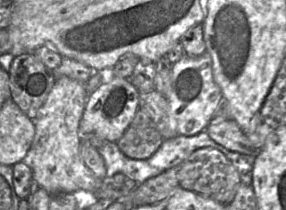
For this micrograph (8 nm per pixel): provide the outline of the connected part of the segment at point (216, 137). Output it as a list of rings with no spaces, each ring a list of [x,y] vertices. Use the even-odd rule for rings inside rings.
[[[211,120],[205,132],[213,141],[229,151],[253,156],[258,154],[258,150],[234,120],[223,122],[212,122]]]

